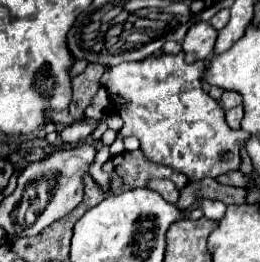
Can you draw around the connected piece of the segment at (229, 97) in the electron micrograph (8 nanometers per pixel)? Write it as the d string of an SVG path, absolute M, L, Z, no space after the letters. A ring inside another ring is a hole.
M223 91L223 97L221 97L221 105L225 111L241 105L241 95L239 93L233 93L233 91Z

